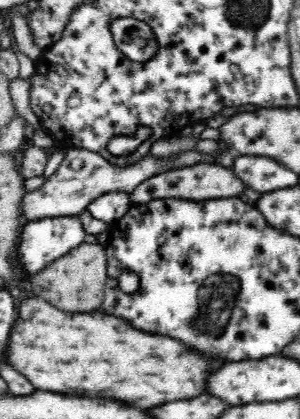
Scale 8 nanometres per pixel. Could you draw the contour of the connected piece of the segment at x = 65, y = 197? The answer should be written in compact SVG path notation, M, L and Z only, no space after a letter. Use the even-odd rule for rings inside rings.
M69 147L66 159L61 163L58 171L50 176L41 188L25 195L24 201L22 201L22 217L28 221L34 221L55 216L74 216L88 209L88 204L103 194L108 192L131 193L146 178L174 170L183 170L184 167L194 167L197 164L217 164L218 158L218 153L208 155L194 147L182 149L168 156L156 156L148 152L142 158L138 158L136 162L128 163L126 166L117 166L98 153ZM74 160L80 161L80 168L72 166Z

